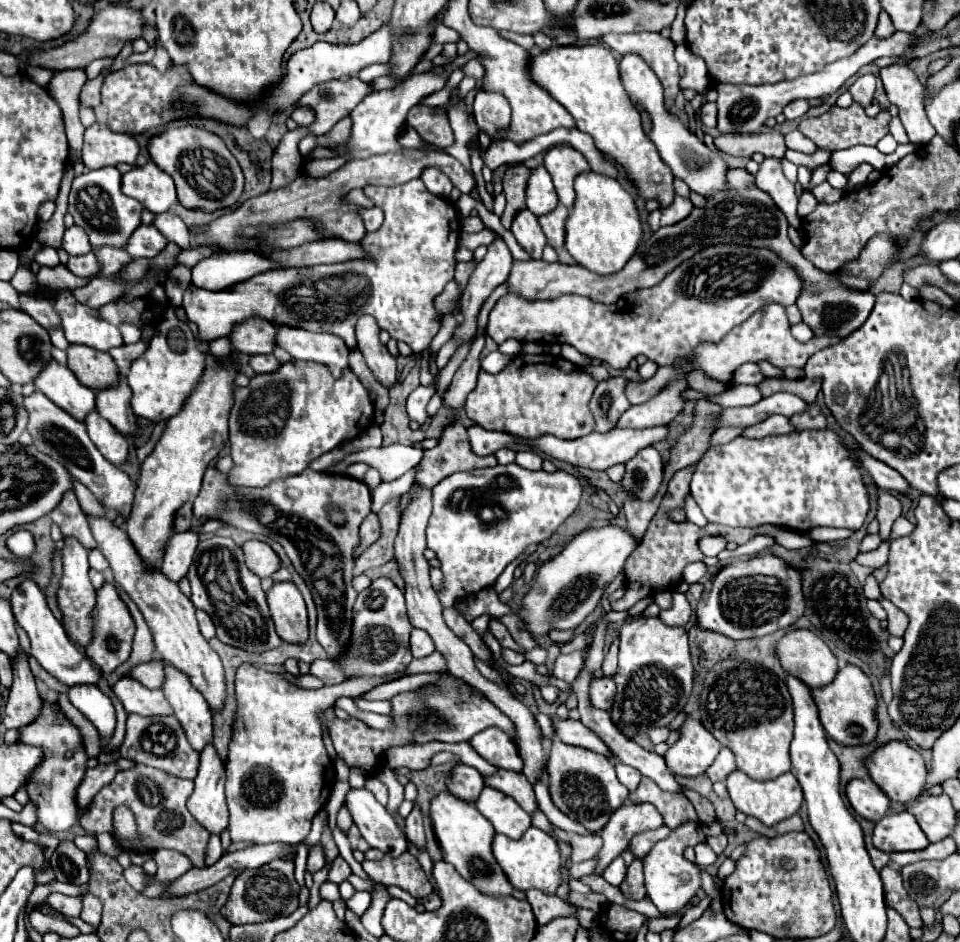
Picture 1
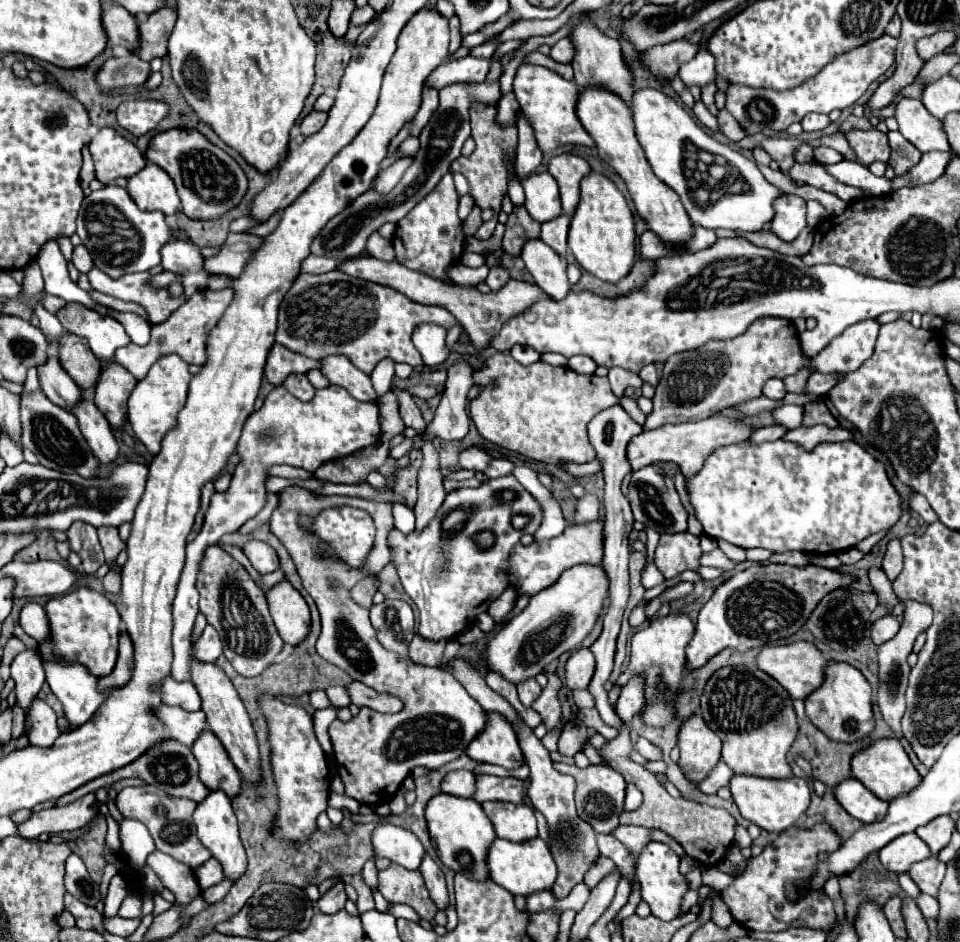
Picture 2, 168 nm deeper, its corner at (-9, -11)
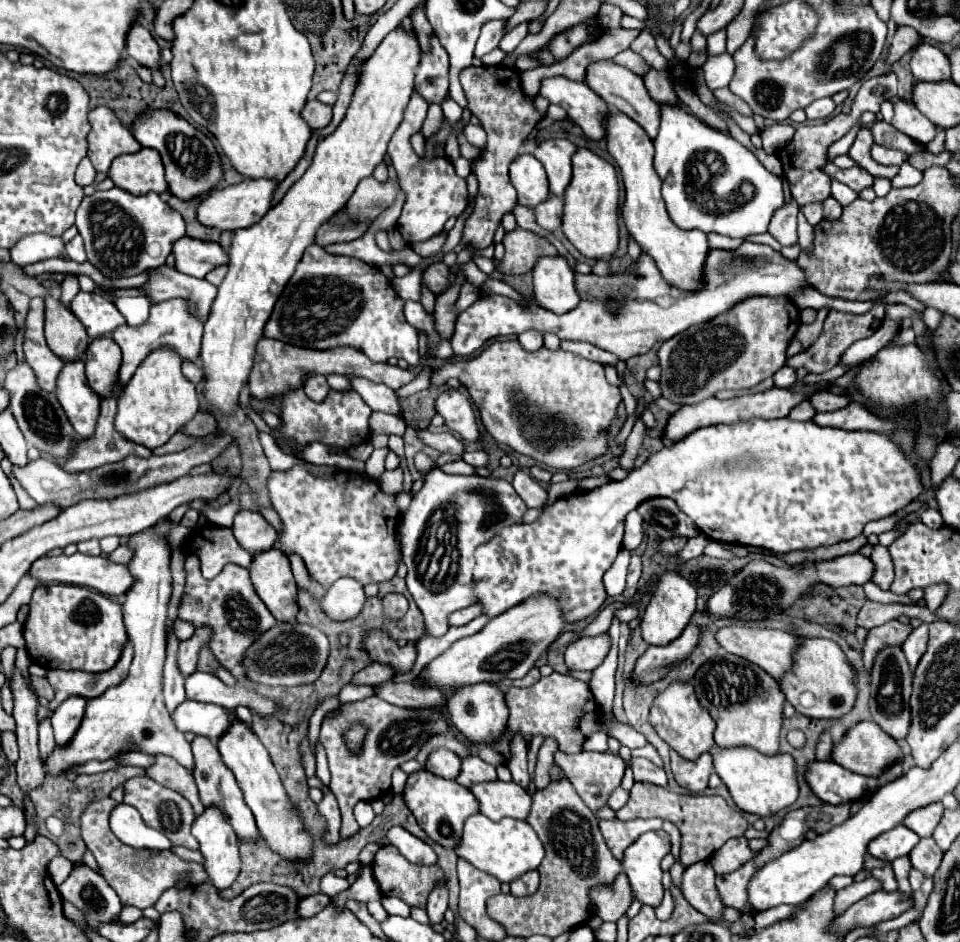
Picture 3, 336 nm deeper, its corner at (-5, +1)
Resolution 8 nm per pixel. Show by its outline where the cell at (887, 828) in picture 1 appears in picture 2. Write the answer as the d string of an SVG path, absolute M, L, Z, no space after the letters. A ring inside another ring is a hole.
M913 832L913 834L903 834L897 840L891 840L887 846L879 850L879 860L881 864L891 870L891 872L909 872L909 868L915 862L921 862L931 856L929 846Z

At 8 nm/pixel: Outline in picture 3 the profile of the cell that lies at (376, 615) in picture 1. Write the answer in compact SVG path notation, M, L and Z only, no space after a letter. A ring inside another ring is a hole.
M387 594L383 598L383 610L391 618L403 618L407 608L409 608L409 604L407 604L407 598L403 594Z

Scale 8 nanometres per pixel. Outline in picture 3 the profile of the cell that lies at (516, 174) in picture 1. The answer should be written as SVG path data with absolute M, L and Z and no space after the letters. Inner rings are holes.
M515 228L513 232L505 234L503 244L505 256L499 260L499 270L507 276L531 272L541 256L557 256L553 244L523 228Z

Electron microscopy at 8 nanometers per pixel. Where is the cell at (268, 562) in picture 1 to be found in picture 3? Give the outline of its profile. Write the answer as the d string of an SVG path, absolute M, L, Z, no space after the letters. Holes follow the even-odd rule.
M249 510L237 512L233 522L233 534L237 542L251 554L273 548L277 540L275 528L259 512L249 512Z

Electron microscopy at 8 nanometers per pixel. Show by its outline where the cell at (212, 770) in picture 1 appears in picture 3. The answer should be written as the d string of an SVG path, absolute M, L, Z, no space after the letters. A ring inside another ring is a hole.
M209 808L193 822L193 836L199 842L199 852L203 854L203 868L209 874L209 880L213 882L213 886L217 890L227 890L239 876L239 868L241 868L239 840L235 836L233 828L229 828L229 822L225 820L225 816L219 810Z

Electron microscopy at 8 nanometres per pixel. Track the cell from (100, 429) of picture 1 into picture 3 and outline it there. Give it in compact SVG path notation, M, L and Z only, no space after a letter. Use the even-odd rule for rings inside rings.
M81 360L65 362L57 378L57 400L81 438L89 438L97 424L101 398L91 390Z

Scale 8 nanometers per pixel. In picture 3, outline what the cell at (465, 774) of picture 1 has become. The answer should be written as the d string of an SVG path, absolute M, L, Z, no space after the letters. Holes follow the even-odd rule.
M447 748L433 750L427 758L427 764L425 764L425 770L433 772L441 778L449 778L449 780L457 778L459 768L461 768L461 758L455 752L447 750Z

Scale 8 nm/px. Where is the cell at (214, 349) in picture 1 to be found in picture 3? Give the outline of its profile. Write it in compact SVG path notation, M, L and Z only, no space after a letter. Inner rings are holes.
M183 361L181 369L183 375L194 385L202 381L203 372L195 363Z

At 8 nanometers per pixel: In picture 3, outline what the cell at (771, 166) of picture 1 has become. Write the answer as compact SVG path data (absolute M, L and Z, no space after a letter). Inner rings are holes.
M793 200L791 204L781 206L775 212L775 216L773 216L771 224L769 224L769 234L781 246L793 246L793 244L797 244L797 212L799 212L799 206Z

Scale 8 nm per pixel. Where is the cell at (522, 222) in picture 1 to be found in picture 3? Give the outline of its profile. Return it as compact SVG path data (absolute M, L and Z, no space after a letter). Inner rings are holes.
M563 256L541 258L533 270L535 304L555 314L567 314L581 302L575 276Z

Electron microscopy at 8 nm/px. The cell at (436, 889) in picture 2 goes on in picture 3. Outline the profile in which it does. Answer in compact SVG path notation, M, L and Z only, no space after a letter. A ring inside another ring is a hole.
M437 886L437 888L431 892L429 902L427 902L427 914L429 914L431 924L443 922L445 910L447 910L447 888Z

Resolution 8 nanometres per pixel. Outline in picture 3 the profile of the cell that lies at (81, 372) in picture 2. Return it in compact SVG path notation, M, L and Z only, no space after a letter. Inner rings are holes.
M45 296L45 340L65 362L81 360L89 344L89 336L73 312L51 296Z

